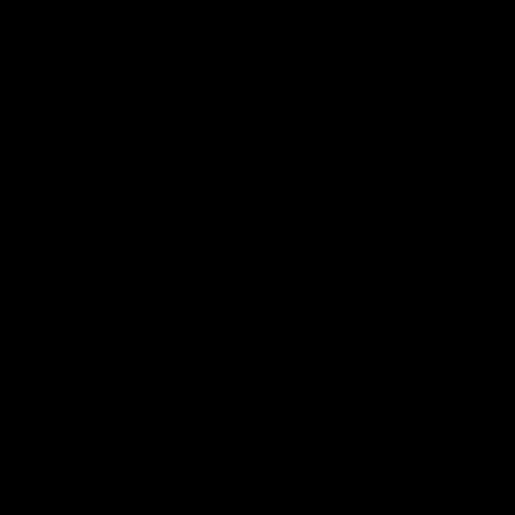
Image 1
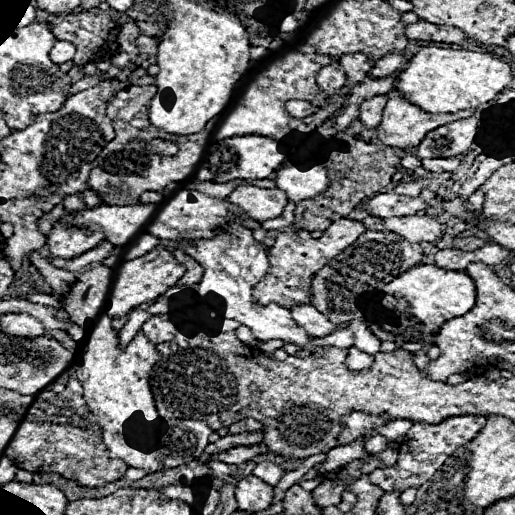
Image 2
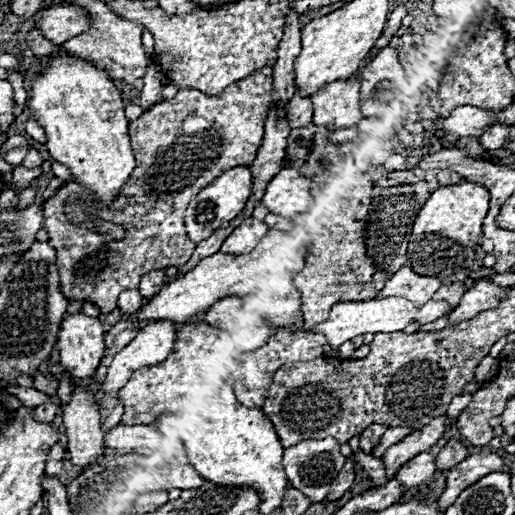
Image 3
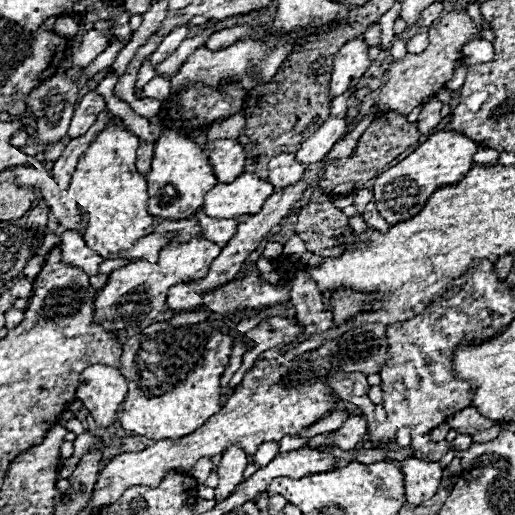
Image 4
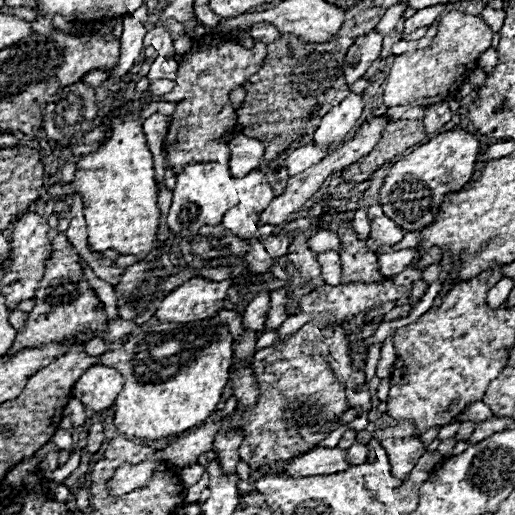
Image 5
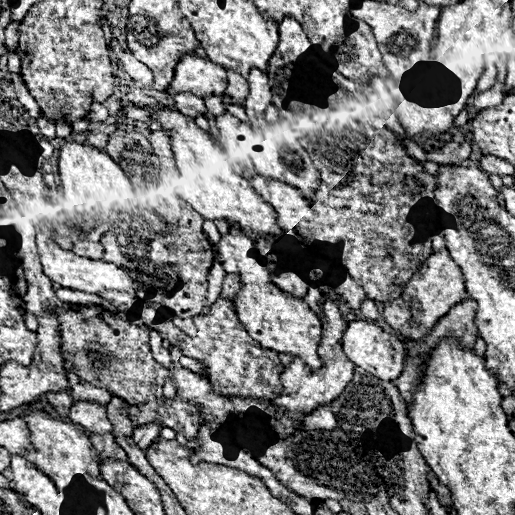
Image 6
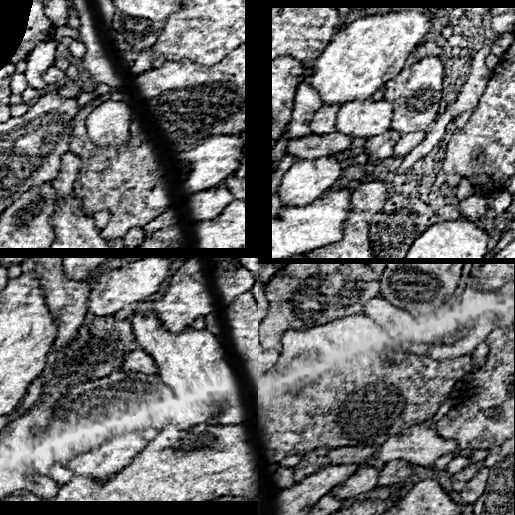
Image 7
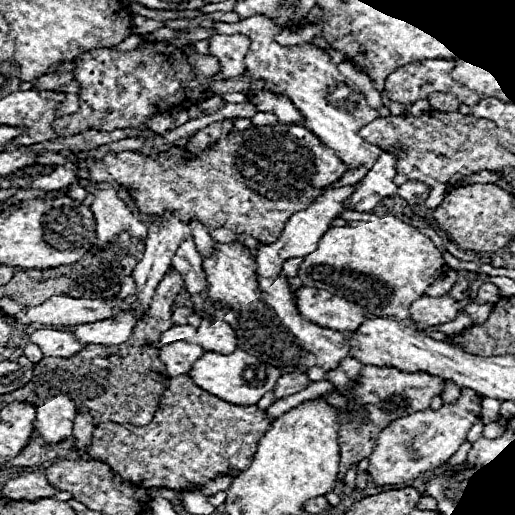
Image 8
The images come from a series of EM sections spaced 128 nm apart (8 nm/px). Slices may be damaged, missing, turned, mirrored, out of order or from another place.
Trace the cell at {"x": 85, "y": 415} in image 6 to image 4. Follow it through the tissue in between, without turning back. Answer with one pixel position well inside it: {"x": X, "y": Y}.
{"x": 422, "y": 479}

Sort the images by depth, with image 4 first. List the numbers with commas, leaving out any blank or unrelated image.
4, 5, 8, 2, 3, 7, 6

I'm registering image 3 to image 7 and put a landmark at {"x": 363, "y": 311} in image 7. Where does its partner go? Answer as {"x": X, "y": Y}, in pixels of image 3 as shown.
{"x": 398, "y": 287}

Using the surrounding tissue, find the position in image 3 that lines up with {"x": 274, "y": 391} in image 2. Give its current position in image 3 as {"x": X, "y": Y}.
{"x": 374, "y": 377}

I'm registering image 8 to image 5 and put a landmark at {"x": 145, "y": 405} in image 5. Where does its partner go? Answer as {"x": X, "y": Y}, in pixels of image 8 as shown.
{"x": 419, "y": 261}

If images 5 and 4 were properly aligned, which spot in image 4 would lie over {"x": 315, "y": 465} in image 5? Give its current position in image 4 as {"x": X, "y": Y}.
{"x": 321, "y": 462}

